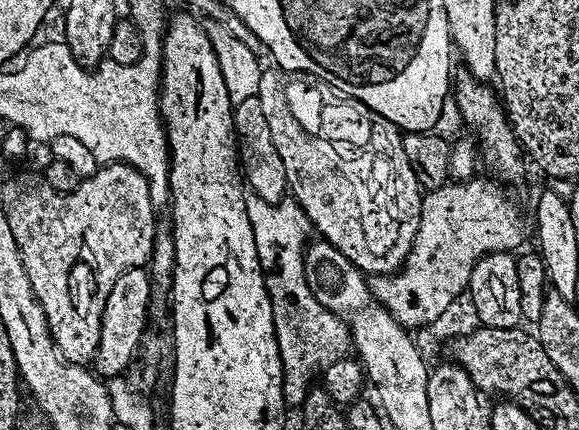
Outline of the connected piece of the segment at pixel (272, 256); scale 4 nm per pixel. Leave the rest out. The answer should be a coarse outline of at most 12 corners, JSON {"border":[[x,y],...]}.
{"border":[[245,195],[276,313],[285,405],[349,355],[350,333],[310,294],[307,214]]}

